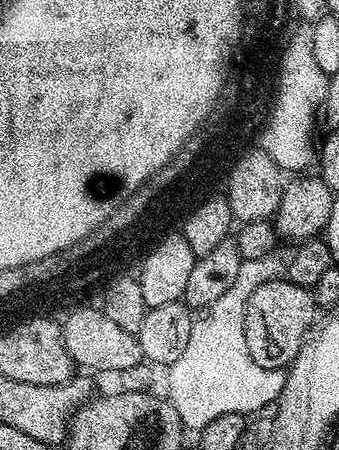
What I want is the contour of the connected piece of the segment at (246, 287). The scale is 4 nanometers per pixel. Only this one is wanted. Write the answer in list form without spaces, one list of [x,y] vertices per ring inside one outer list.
[[[278,254],[245,259],[233,285],[213,301],[213,305],[194,320],[189,329],[189,341],[181,349],[181,357],[167,368],[166,398],[177,409],[184,428],[188,432],[202,432],[209,421],[221,417],[221,413],[243,415],[247,411],[270,408],[281,393],[280,384],[286,379],[282,368],[262,367],[249,357],[249,345],[245,345],[245,309],[249,297],[263,283],[283,275],[283,260]]]

